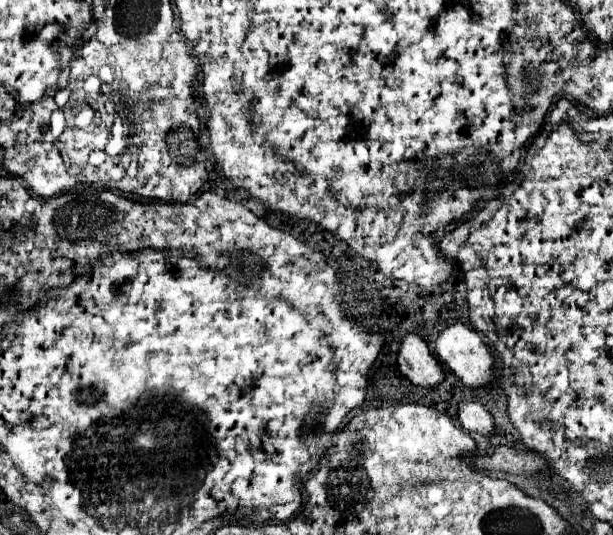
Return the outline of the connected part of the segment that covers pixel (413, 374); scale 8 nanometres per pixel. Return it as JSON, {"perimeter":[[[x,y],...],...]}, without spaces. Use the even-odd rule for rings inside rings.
{"perimeter":[[[407,332],[399,342],[397,366],[411,384],[421,388],[433,388],[443,380],[441,364],[431,356],[427,344],[415,332]]]}

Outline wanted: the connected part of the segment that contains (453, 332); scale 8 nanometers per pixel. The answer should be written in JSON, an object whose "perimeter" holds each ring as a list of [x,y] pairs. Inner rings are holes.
{"perimeter":[[[453,322],[449,326],[441,326],[435,350],[441,364],[455,372],[465,386],[481,388],[491,380],[493,356],[481,336],[467,324]]]}

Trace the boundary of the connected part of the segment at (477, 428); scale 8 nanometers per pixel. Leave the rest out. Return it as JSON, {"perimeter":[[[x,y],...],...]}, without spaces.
{"perimeter":[[[461,400],[457,410],[459,410],[459,422],[463,424],[463,428],[467,432],[479,432],[485,436],[489,436],[493,432],[493,428],[495,428],[493,418],[479,402]]]}

